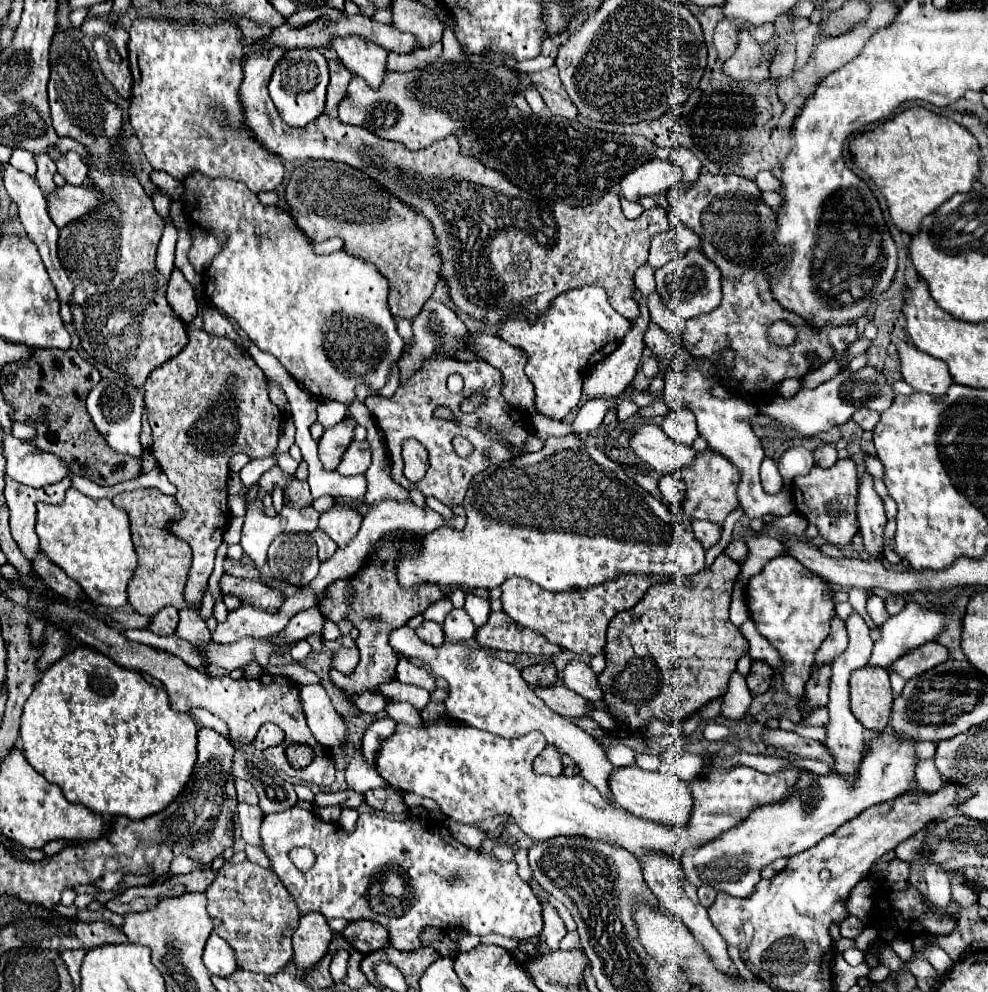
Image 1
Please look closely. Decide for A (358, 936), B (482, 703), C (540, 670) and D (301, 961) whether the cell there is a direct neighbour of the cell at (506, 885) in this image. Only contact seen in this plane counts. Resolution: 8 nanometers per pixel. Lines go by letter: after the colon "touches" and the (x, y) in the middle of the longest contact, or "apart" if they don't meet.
A: touches (377, 923)
B: apart
C: apart
D: touches (316, 912)

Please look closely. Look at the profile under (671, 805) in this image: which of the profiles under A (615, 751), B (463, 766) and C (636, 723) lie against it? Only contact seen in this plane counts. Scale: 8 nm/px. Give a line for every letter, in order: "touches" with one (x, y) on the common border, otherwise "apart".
A: touches (624, 766)
B: touches (662, 823)
C: apart

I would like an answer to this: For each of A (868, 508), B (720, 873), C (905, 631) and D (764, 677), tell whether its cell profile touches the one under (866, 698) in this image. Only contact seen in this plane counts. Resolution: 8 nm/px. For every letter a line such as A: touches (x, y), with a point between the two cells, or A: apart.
A: apart
B: touches (880, 732)
C: touches (876, 668)
D: apart

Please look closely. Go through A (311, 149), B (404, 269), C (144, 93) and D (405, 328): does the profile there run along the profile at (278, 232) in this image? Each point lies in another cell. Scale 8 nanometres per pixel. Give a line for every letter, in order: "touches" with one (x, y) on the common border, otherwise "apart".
A: apart
B: touches (379, 273)
C: touches (221, 176)
D: touches (400, 336)

